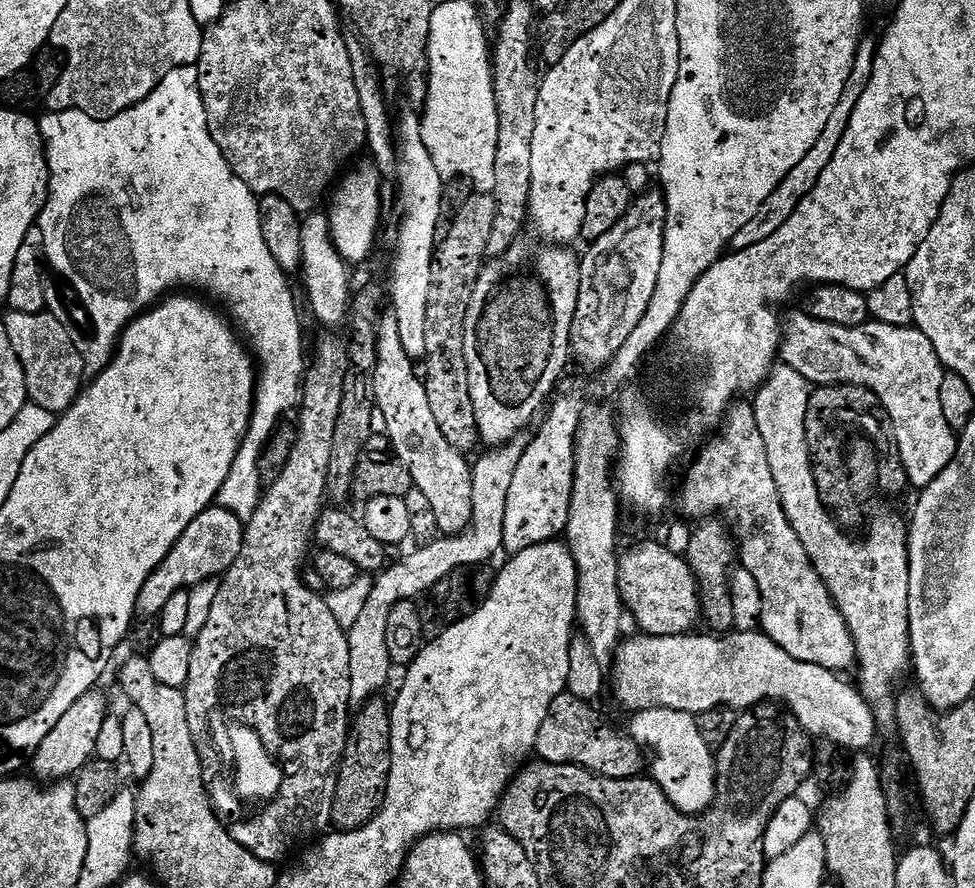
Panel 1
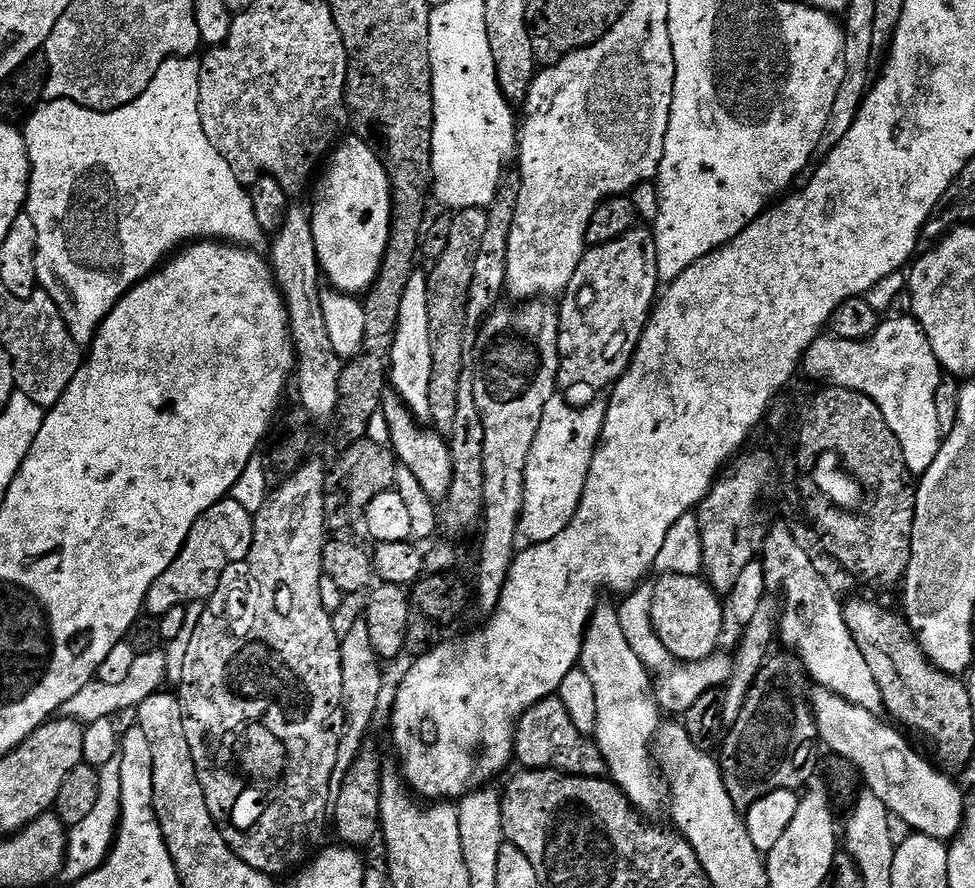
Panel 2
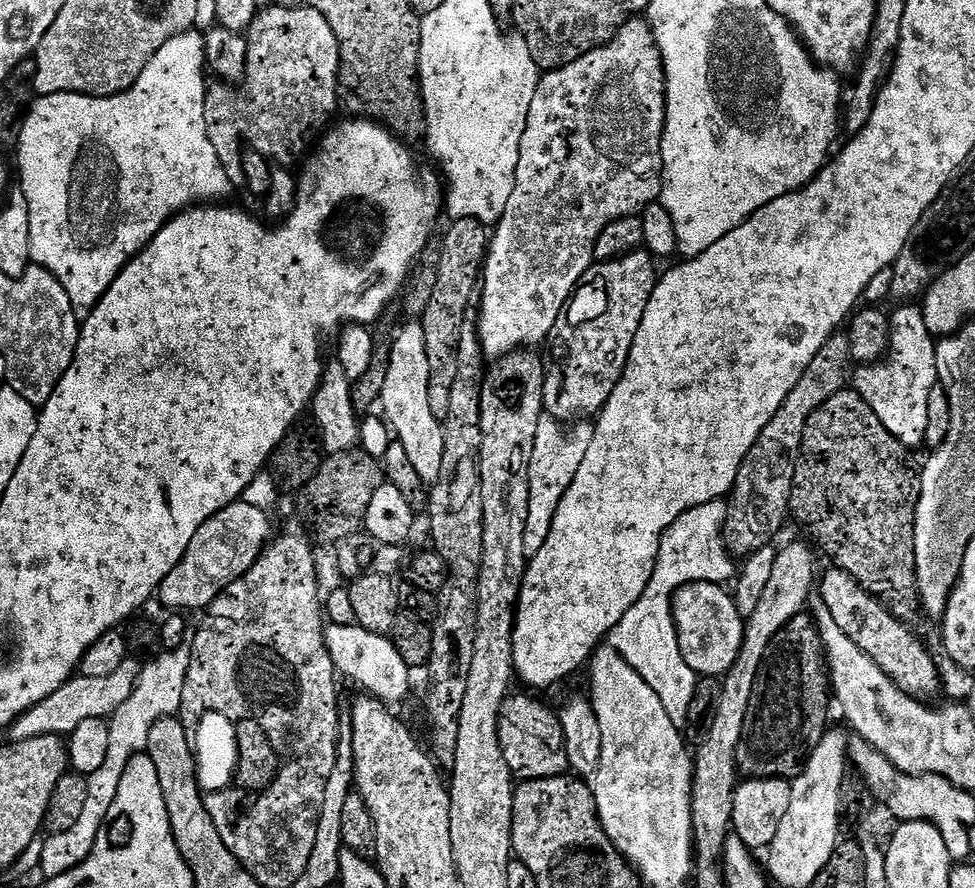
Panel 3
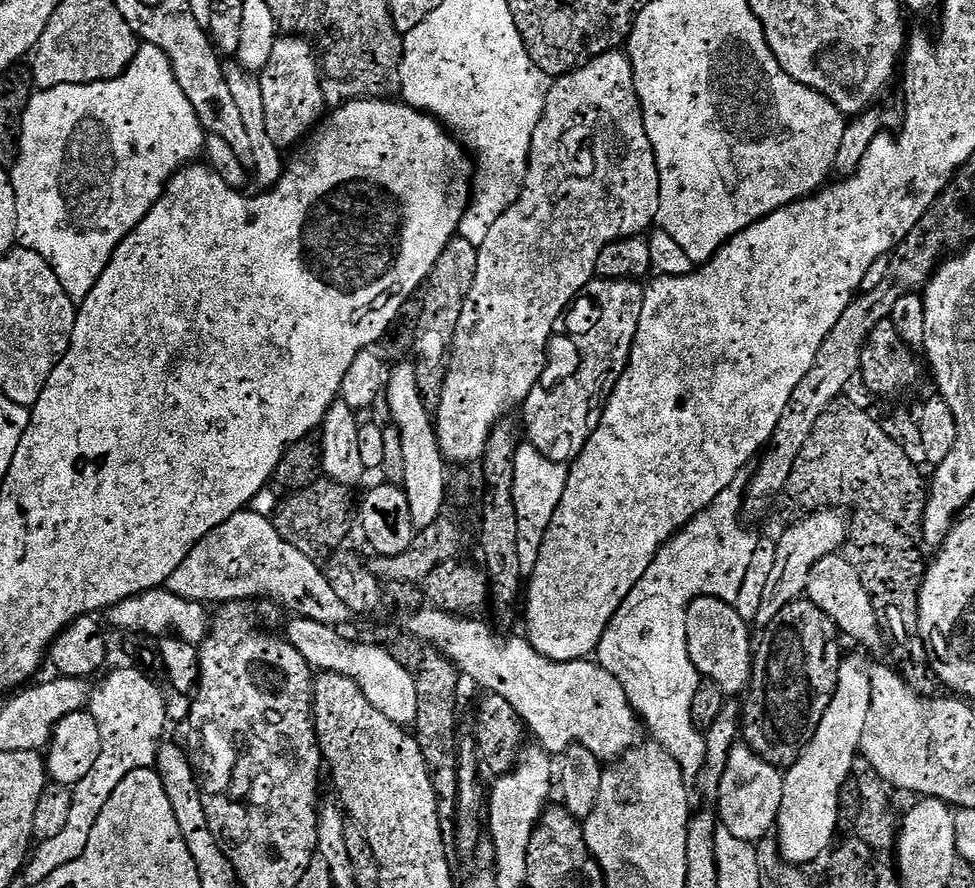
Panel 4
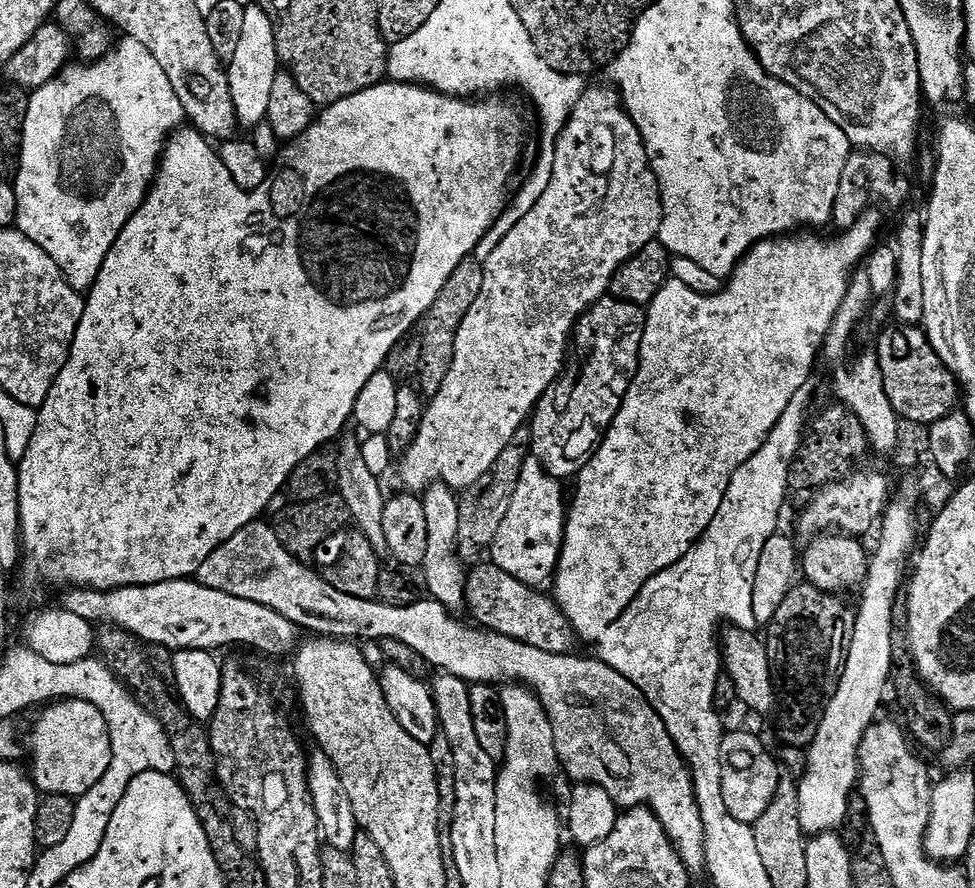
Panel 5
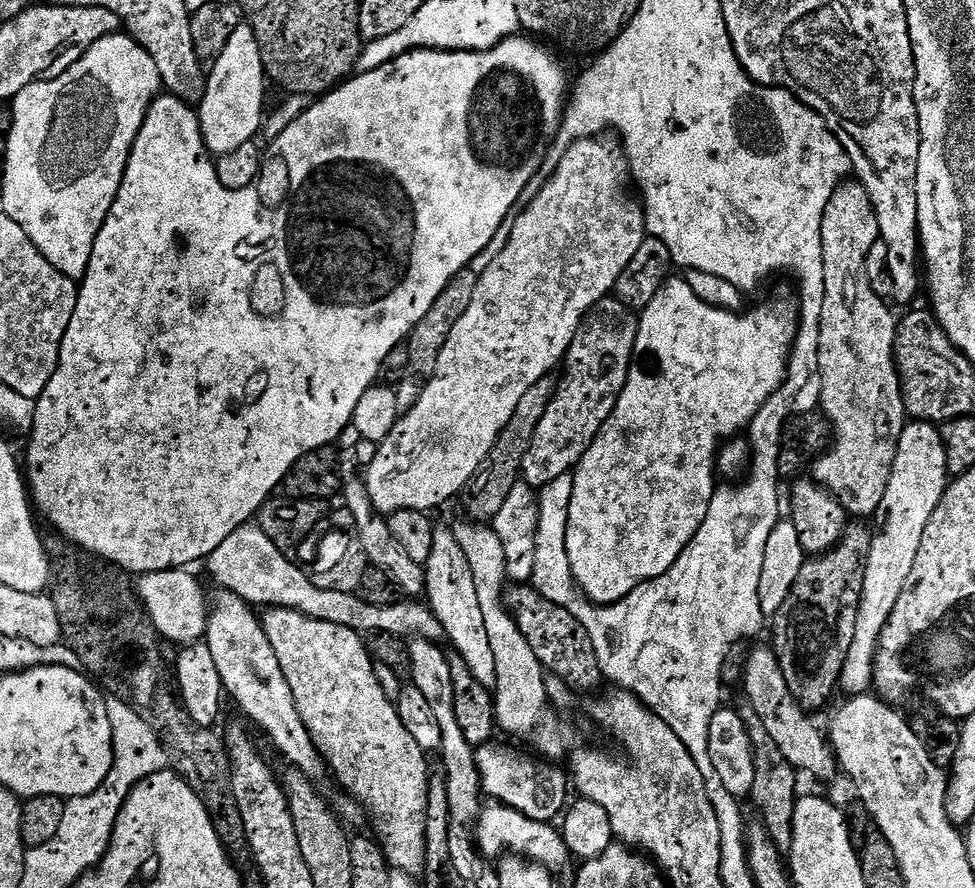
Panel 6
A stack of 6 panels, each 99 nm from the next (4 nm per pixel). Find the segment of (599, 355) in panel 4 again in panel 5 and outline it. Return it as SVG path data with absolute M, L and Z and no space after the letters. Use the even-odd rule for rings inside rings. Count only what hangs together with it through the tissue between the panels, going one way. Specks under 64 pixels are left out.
M608 294L605 295L603 298L597 300L596 303L593 304L587 312L584 312L580 319L576 321L574 336L582 336L582 338L584 338L584 336L588 336L588 338L614 338L614 392L616 392L616 396L620 400L614 400L612 396L602 396L602 412L594 412L594 414L592 414L592 416L594 416L594 422L592 422L592 420L590 420L590 422L586 422L586 420L582 420L582 408L578 408L578 406L576 406L576 404L572 404L571 401L572 396L576 396L576 388L580 388L580 376L578 374L570 374L567 379L566 376L561 377L556 382L556 384L552 385L547 389L547 391L544 392L543 398L539 400L539 402L536 404L536 407L533 409L532 417L530 420L530 427L532 430L532 446L530 449L530 454L533 459L539 461L539 463L544 466L548 473L550 473L551 476L555 476L557 480L564 482L567 481L567 476L569 476L569 478L572 478L577 475L578 469L581 467L581 465L583 465L585 459L592 455L596 438L603 435L603 432L607 430L610 425L612 425L612 419L618 414L618 410L620 409L620 402L624 399L624 393L628 391L628 385L631 384L631 379L633 376L636 375L637 367L640 364L640 343L642 342L642 334L644 333L645 315L645 309L641 307L641 305L631 304L630 302L626 302L625 300L615 300L611 296L611 294Z

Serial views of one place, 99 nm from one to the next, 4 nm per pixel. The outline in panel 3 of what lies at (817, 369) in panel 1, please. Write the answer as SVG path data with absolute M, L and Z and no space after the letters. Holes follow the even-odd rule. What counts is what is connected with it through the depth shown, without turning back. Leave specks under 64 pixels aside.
M900 306L895 313L891 313L892 340L888 343L888 355L883 360L860 366L854 372L854 388L859 392L860 397L865 400L878 414L882 426L890 430L895 440L899 440L909 450L919 449L920 443L928 436L928 403L932 400L932 391L937 391L938 377L936 375L936 345L937 341L932 331L926 326L923 311L916 306Z

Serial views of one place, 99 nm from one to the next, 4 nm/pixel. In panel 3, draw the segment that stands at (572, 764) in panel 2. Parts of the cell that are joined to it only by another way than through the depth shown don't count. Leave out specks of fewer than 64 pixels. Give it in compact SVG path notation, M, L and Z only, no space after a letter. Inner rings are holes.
M516 694L505 700L500 711L499 740L507 765L515 777L544 779L563 775L569 769L562 721L556 712L536 700Z

